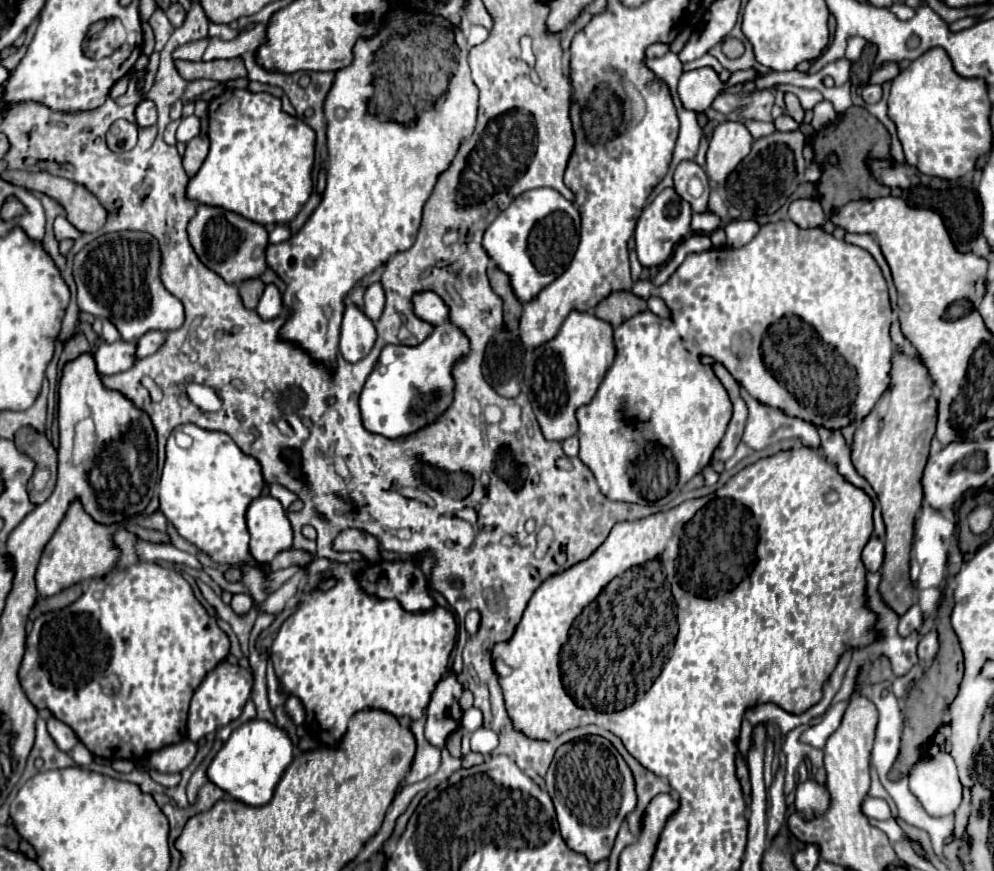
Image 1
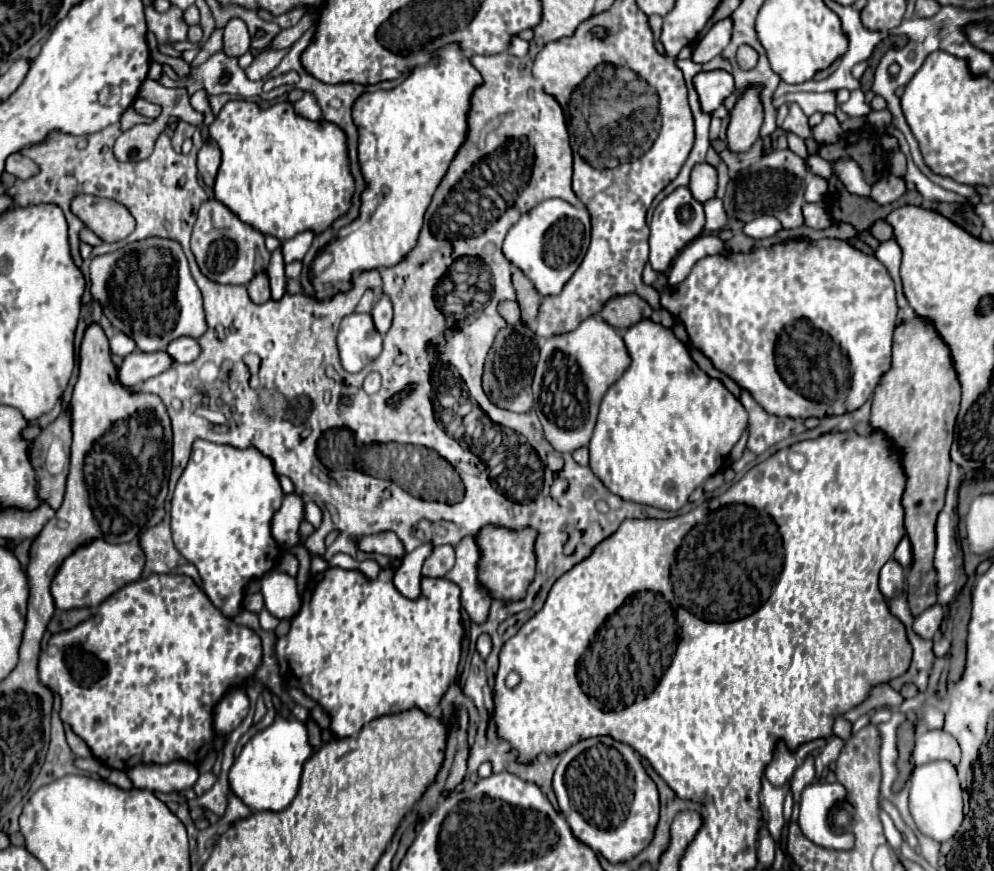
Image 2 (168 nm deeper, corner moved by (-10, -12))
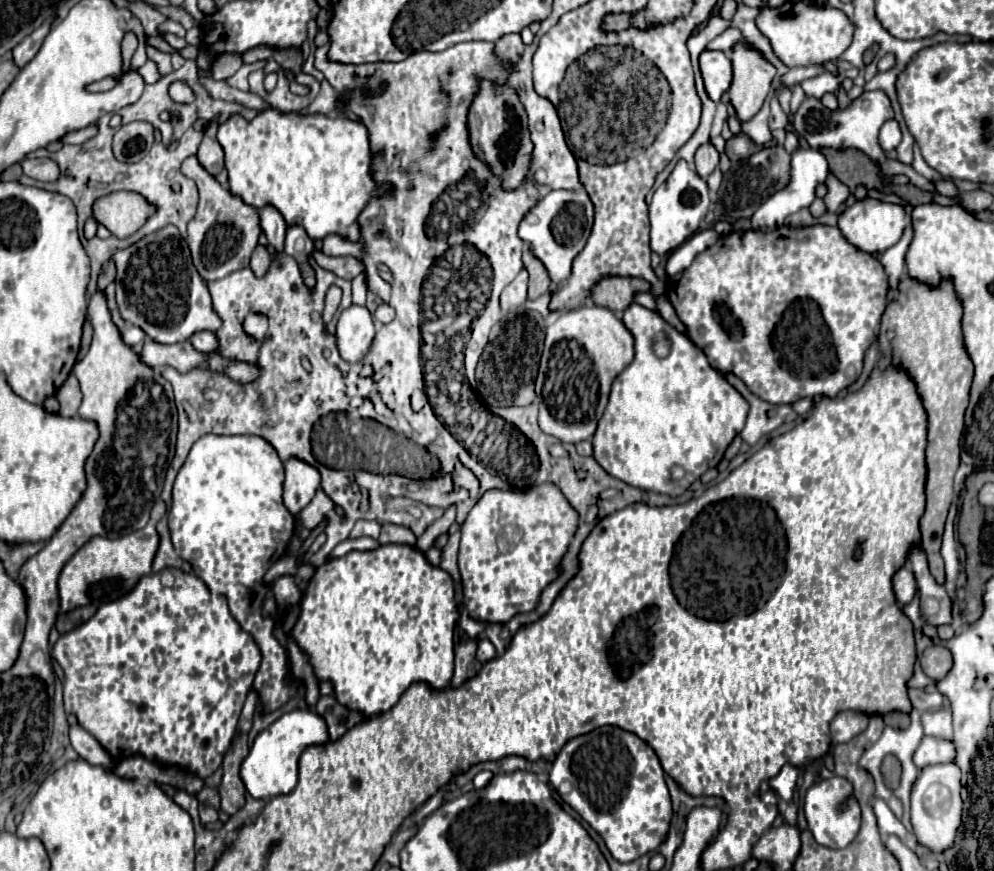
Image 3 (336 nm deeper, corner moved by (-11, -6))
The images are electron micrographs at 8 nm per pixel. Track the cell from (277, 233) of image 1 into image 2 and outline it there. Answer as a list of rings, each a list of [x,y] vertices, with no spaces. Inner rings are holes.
[[[303,231],[303,233],[299,233],[299,235],[295,235],[295,237],[287,239],[287,241],[283,241],[281,251],[283,251],[283,259],[285,259],[285,263],[301,261],[301,259],[305,257],[305,253],[309,251],[313,237],[315,237],[313,231]]]

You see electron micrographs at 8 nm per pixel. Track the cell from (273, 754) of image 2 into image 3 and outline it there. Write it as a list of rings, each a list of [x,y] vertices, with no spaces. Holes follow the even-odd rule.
[[[288,711],[280,719],[276,719],[266,731],[262,731],[248,757],[242,763],[240,775],[242,781],[252,797],[268,799],[276,795],[290,793],[296,787],[298,781],[298,757],[300,753],[310,745],[320,745],[328,741],[328,727],[324,725],[324,719],[314,711]]]

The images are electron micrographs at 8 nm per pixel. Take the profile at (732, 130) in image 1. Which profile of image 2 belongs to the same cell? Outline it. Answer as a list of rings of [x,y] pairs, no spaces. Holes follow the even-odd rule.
[[[749,89],[745,95],[739,95],[739,101],[731,111],[731,123],[727,129],[729,151],[735,155],[747,153],[759,139],[761,123],[763,107],[759,103],[759,89]]]

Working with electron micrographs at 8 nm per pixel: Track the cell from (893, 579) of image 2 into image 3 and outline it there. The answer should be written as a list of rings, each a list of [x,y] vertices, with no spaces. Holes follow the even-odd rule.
[[[902,567],[894,575],[894,593],[900,605],[908,605],[916,595],[916,579],[910,567]]]

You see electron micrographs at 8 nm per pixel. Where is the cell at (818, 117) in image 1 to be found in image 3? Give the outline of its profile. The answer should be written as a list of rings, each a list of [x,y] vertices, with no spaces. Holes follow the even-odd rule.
[[[864,91],[860,97],[856,97],[846,109],[834,109],[834,111],[830,111],[828,107],[824,107],[822,105],[822,101],[820,99],[816,99],[816,97],[804,97],[804,101],[800,103],[800,107],[798,107],[798,111],[794,113],[794,129],[796,129],[796,133],[800,135],[800,137],[804,137],[806,139],[806,143],[810,145],[810,147],[814,147],[814,149],[858,149],[858,151],[862,151],[862,153],[866,153],[870,159],[874,159],[876,163],[884,163],[886,161],[886,155],[884,155],[884,151],[880,149],[880,145],[878,145],[878,131],[880,131],[880,127],[882,127],[882,123],[884,121],[888,121],[888,119],[892,119],[894,117],[894,113],[892,113],[892,107],[890,107],[890,101],[888,101],[888,97],[882,93],[882,91]]]

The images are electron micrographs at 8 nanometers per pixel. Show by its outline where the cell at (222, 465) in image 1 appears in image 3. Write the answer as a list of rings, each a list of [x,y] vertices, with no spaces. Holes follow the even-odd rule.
[[[204,435],[192,445],[184,465],[176,475],[172,489],[172,505],[168,515],[176,553],[180,553],[180,557],[192,565],[192,571],[206,583],[206,587],[212,593],[226,597],[230,613],[236,617],[242,629],[246,629],[254,637],[254,641],[262,651],[262,663],[256,671],[252,687],[258,693],[264,713],[280,709],[284,703],[296,697],[298,691],[294,679],[288,679],[290,661],[286,649],[274,637],[276,617],[262,615],[262,601],[268,591],[268,587],[264,585],[264,575],[272,567],[272,563],[284,555],[286,547],[294,537],[297,524],[297,518],[288,513],[288,509],[282,503],[282,483],[284,483],[284,465],[276,449],[272,449],[272,445],[268,445],[268,441],[264,441],[262,437]]]

